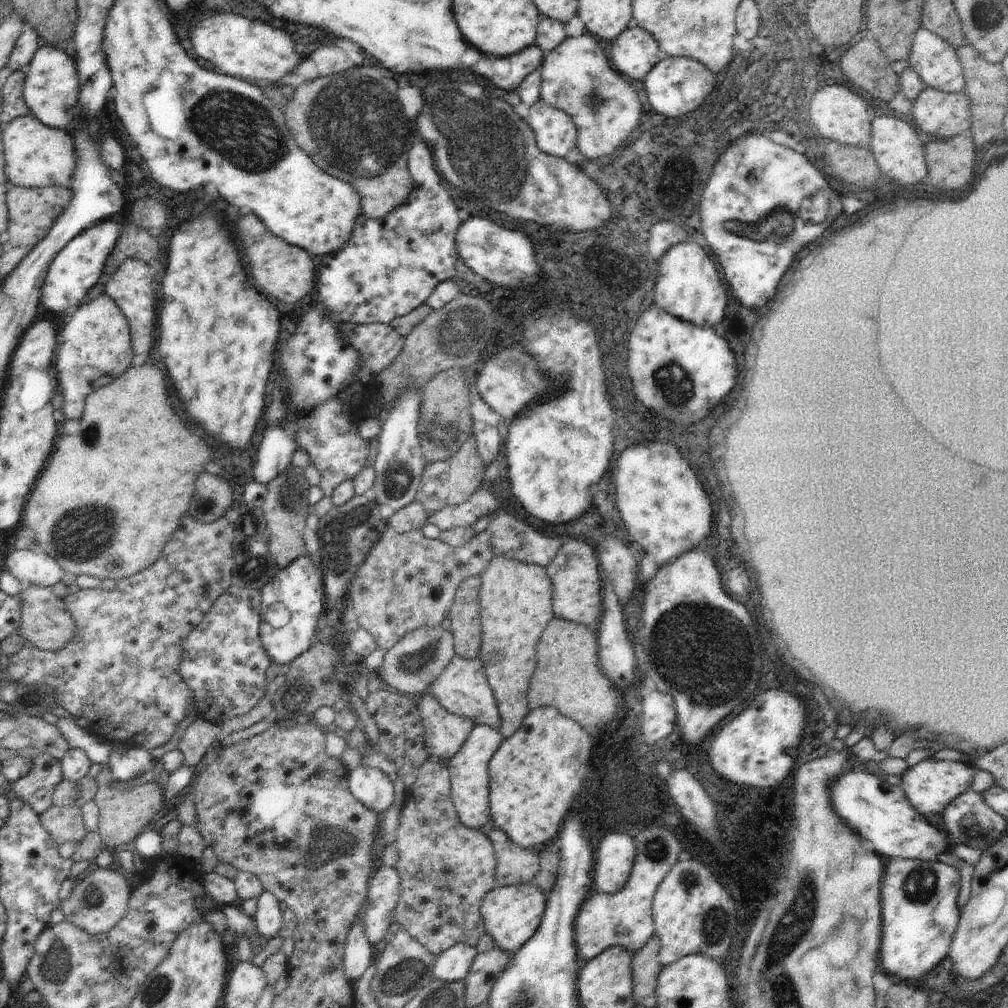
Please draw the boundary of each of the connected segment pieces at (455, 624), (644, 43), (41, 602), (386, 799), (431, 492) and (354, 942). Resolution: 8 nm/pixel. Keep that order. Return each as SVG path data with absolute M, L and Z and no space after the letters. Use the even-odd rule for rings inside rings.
M480 575L464 580L456 590L455 600L449 611L454 649L456 655L464 659L477 658L483 642L479 616L480 590Z
M634 24L613 40L611 46L610 58L617 72L640 82L662 60L654 36Z
M31 585L20 593L22 596L21 624L18 633L36 649L42 651L60 651L75 636L75 621L52 587Z
M360 765L348 776L348 790L364 807L381 816L392 806L393 782L382 770Z
M467 436L462 447L451 458L427 464L421 477L420 489L415 495L415 501L420 502L430 514L436 513L447 505L463 504L479 490L487 471L478 453L476 438Z
M362 914L358 916L345 941L343 955L344 979L356 983L372 963L372 950L365 934Z

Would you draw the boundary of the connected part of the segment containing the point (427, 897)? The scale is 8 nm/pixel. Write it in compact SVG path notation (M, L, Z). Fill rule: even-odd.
M427 761L420 769L414 786L407 791L405 806L399 816L400 826L394 842L400 860L396 869L401 881L401 896L393 922L400 924L417 942L432 955L439 956L457 943L477 947L485 931L484 918L480 915L481 901L495 889L497 859L488 836L479 829L462 825L451 798L451 783L446 763Z

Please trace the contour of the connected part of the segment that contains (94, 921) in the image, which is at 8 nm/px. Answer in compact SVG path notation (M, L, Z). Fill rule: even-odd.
M91 868L75 881L75 886L67 900L60 902L59 909L64 913L65 921L88 934L100 935L110 932L124 919L131 898L131 886L123 876L122 870Z

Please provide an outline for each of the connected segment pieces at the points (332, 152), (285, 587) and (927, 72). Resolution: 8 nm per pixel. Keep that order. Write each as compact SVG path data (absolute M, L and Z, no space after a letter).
M358 65L352 70L306 81L294 90L294 96L282 109L296 145L323 172L349 183L358 192L361 214L368 219L384 219L393 209L400 207L413 190L412 173L408 168L408 144L412 144L412 130L416 128L414 120L425 102L422 90L416 84L392 92L394 88L388 88L388 84L394 84L392 74L394 72L388 72L386 68Z
M305 554L294 560L287 568L280 570L261 589L263 622L259 627L259 638L260 645L271 663L289 666L313 646L314 636L318 632L318 620L325 610L323 584L323 577L314 570L312 560Z
M921 27L913 39L910 65L920 79L934 89L958 93L965 88L963 67L948 42Z

